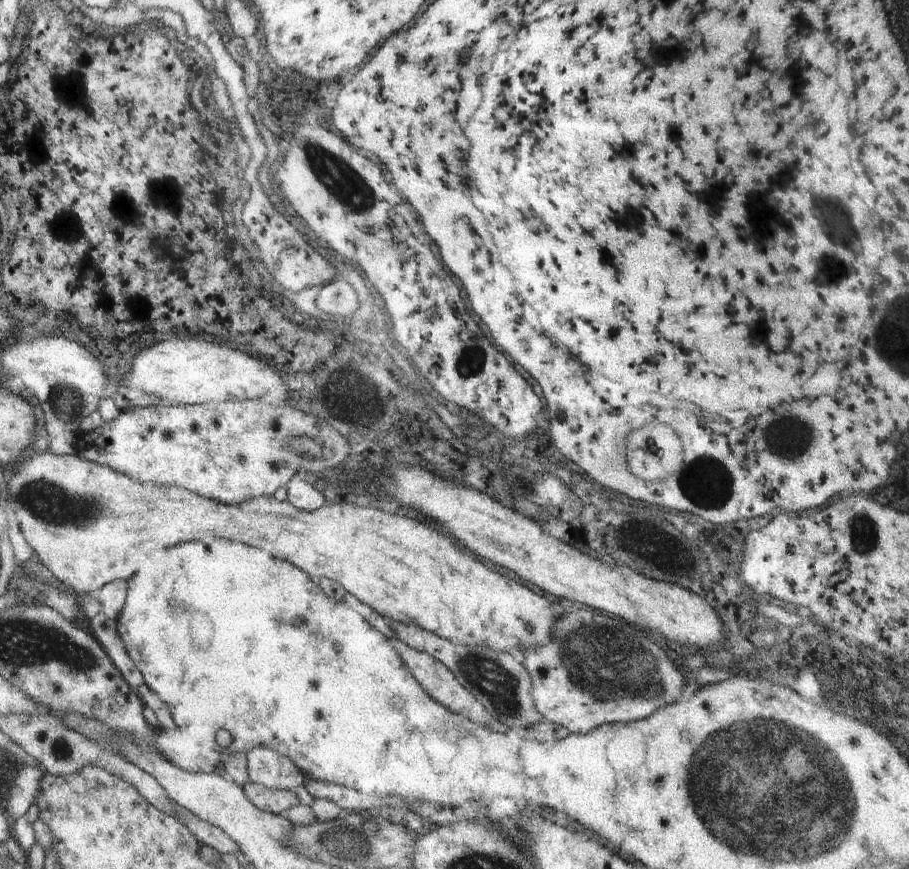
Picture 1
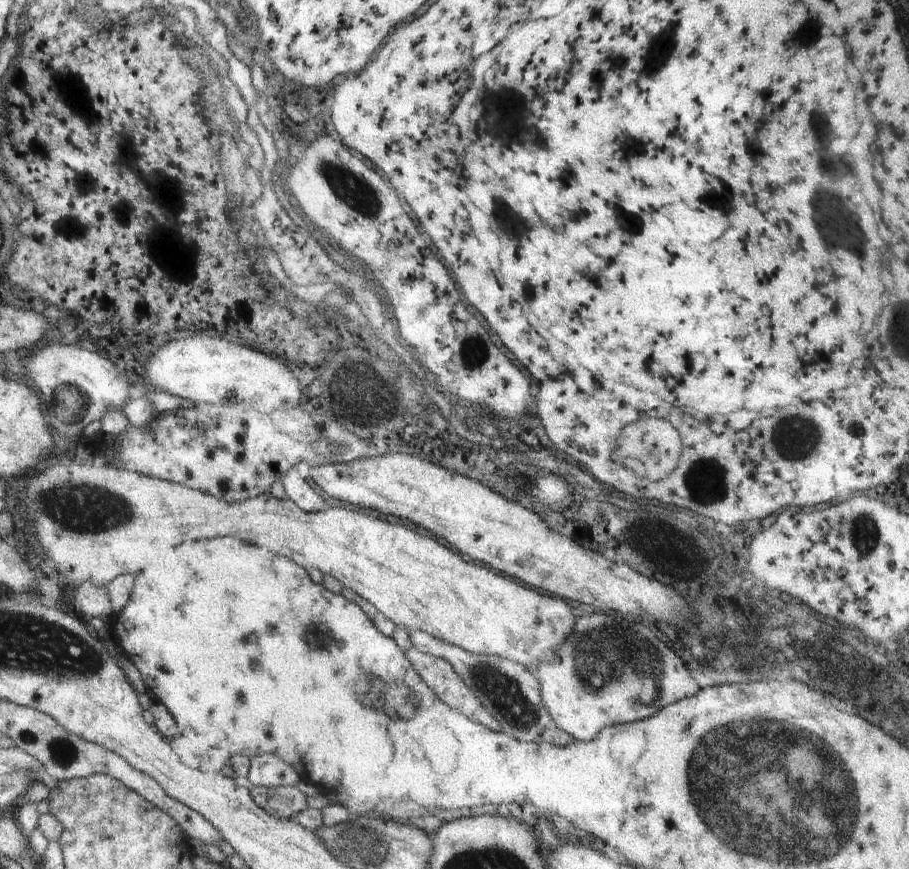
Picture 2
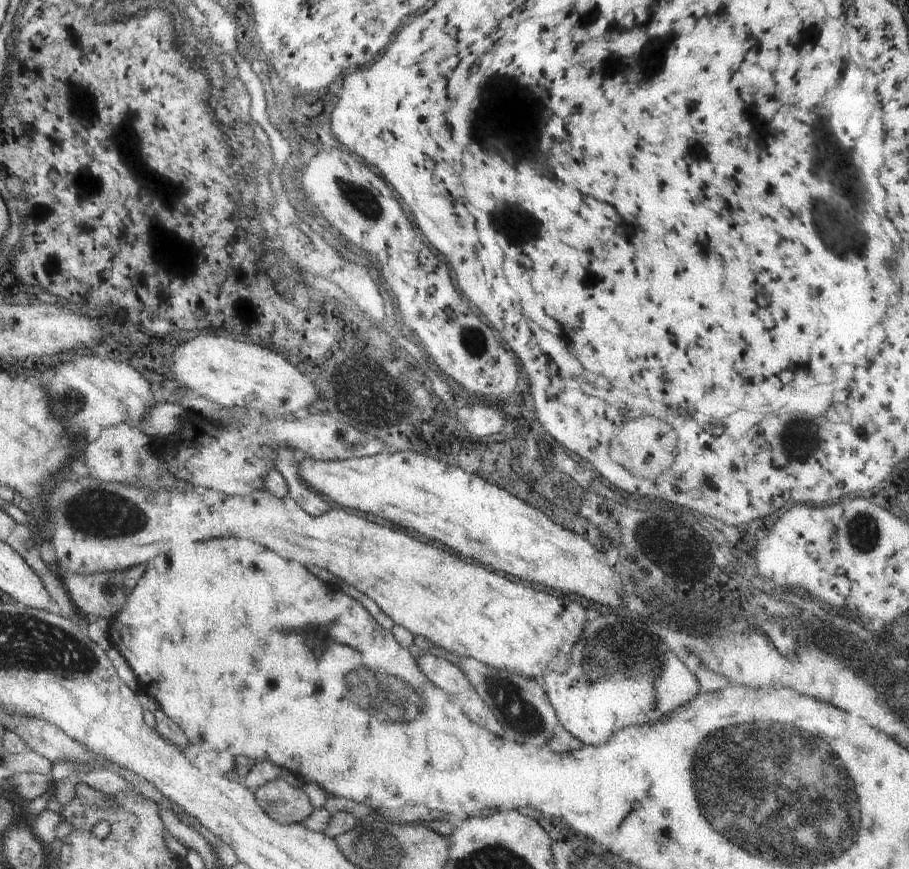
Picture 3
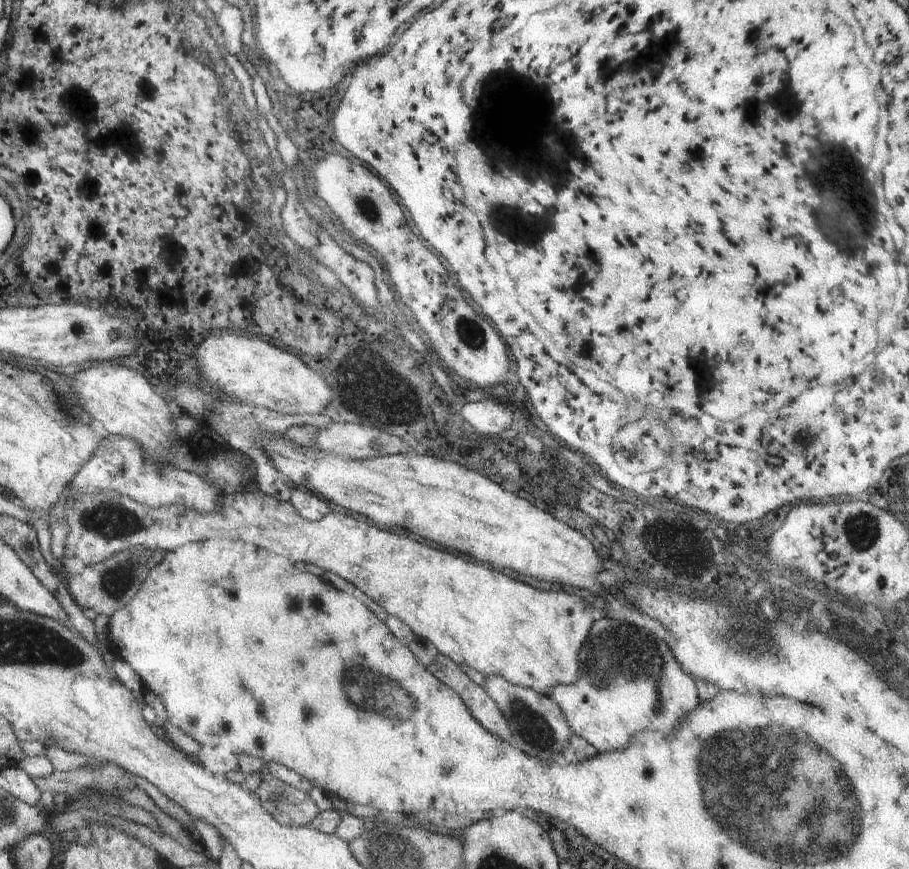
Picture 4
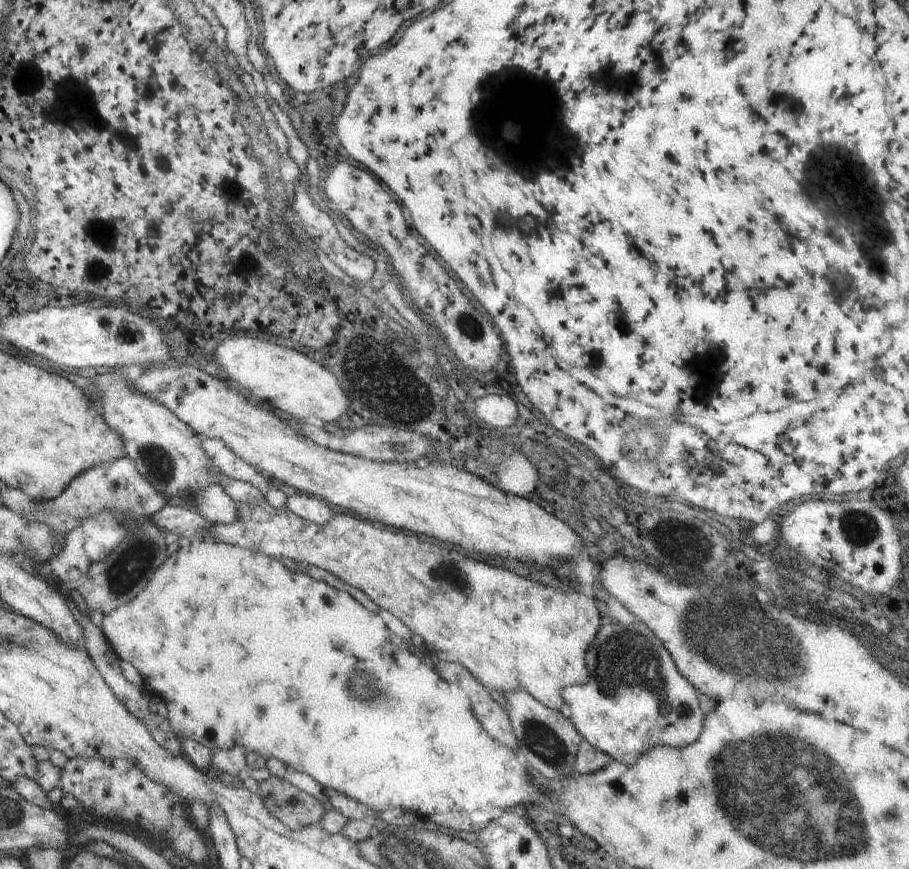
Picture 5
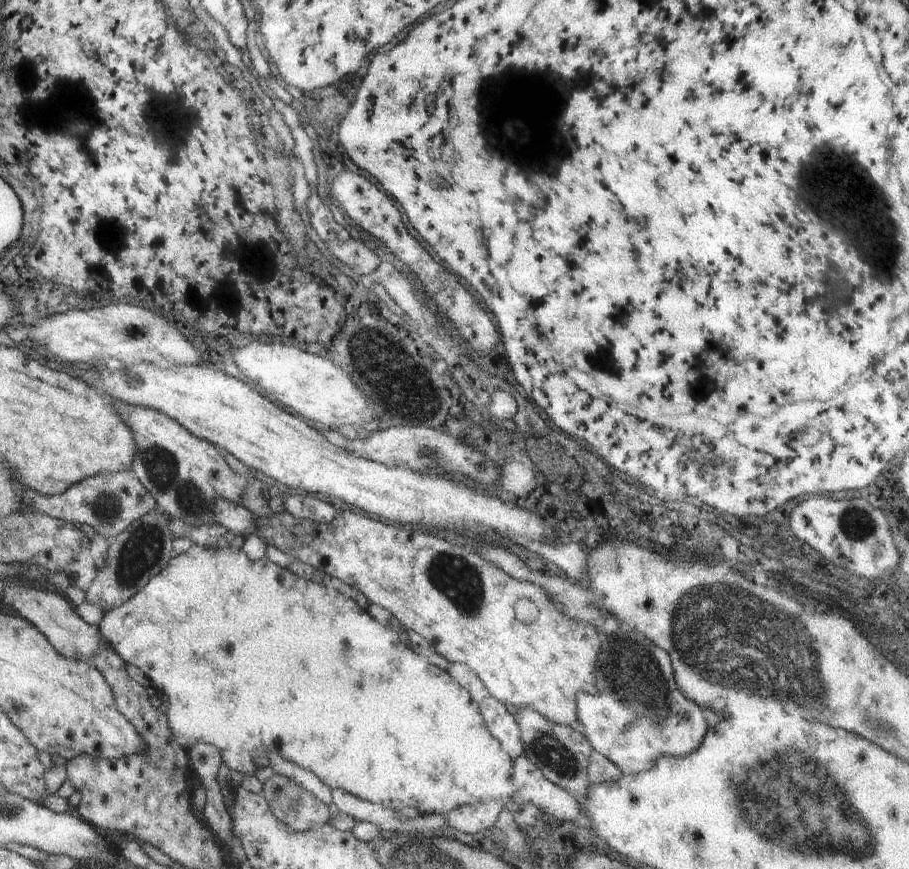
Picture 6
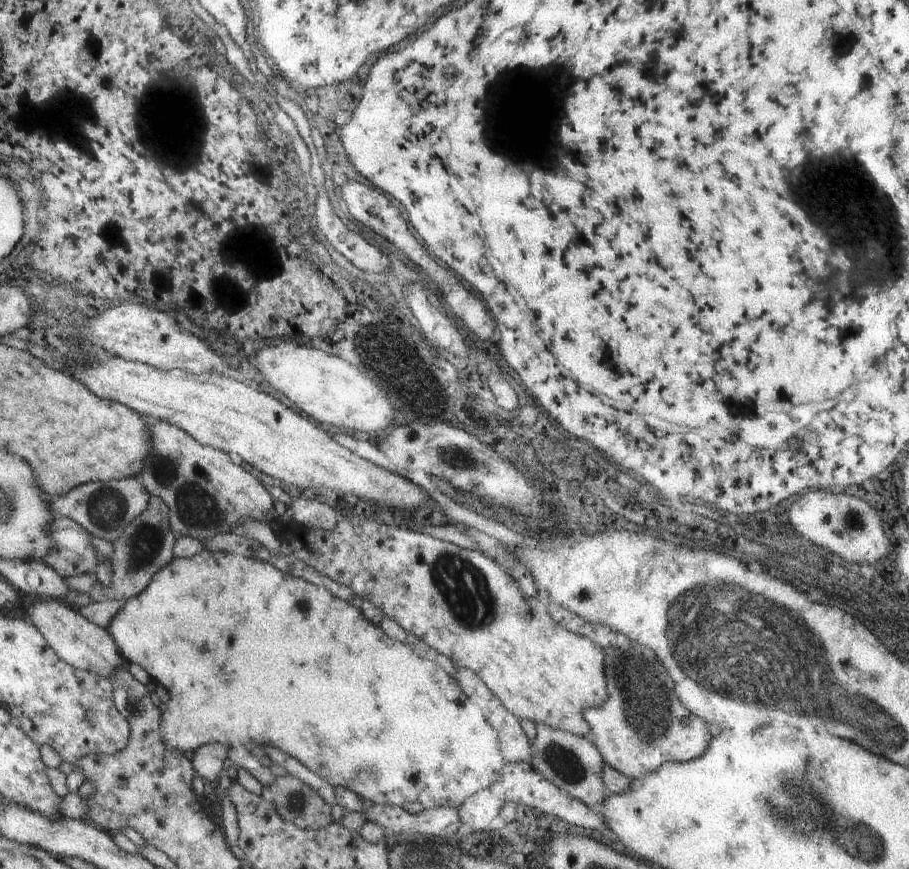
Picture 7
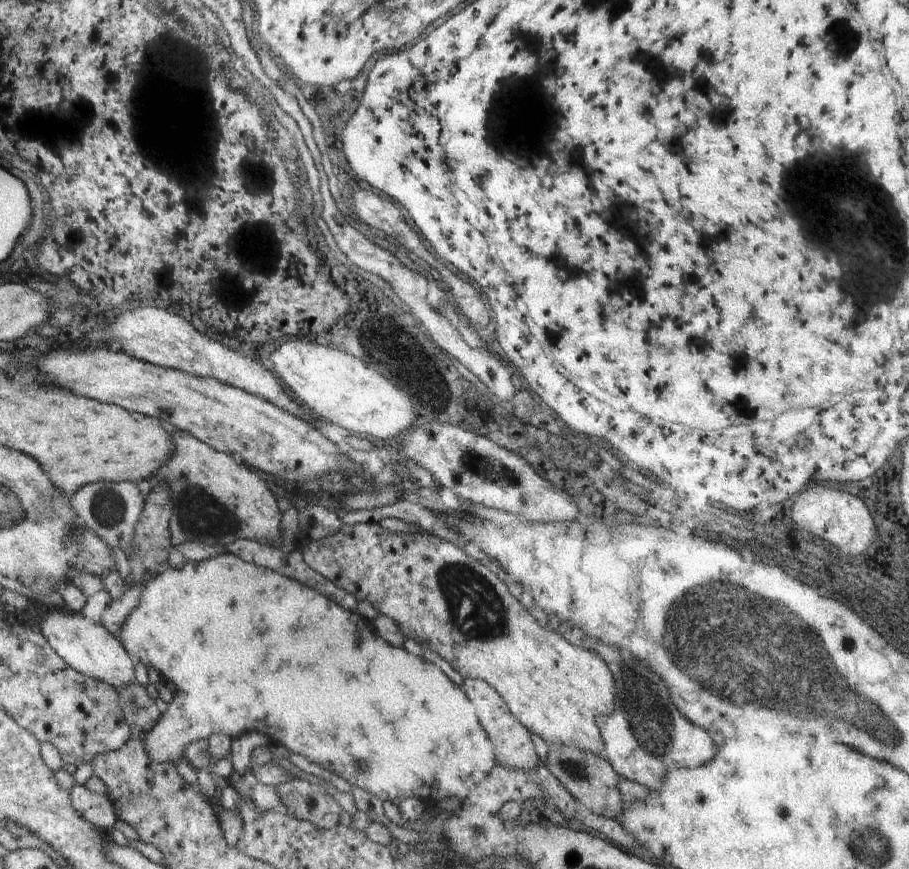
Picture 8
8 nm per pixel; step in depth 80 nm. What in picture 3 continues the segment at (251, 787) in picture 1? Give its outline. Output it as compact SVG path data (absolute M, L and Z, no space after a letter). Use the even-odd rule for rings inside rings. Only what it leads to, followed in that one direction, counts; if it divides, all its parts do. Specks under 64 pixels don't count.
M278 777L253 790L256 802L281 825L302 823L314 810L303 790Z

